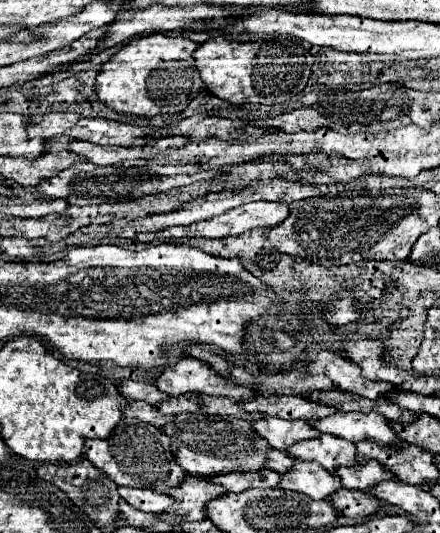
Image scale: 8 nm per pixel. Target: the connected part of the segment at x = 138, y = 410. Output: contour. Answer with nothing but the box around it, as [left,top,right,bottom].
[124,401,170,429]

